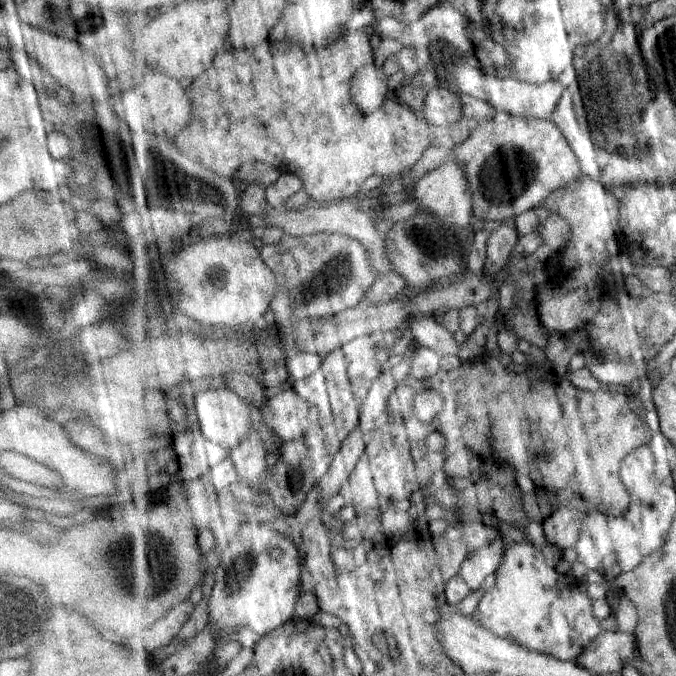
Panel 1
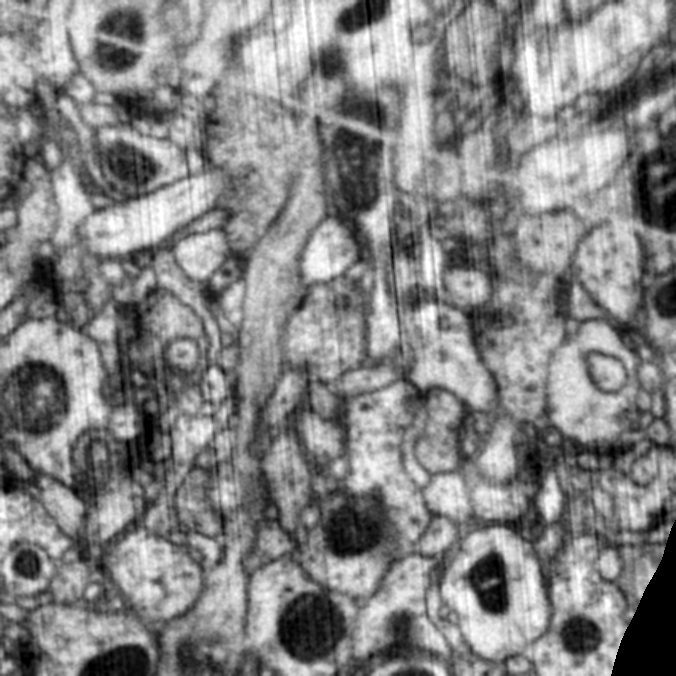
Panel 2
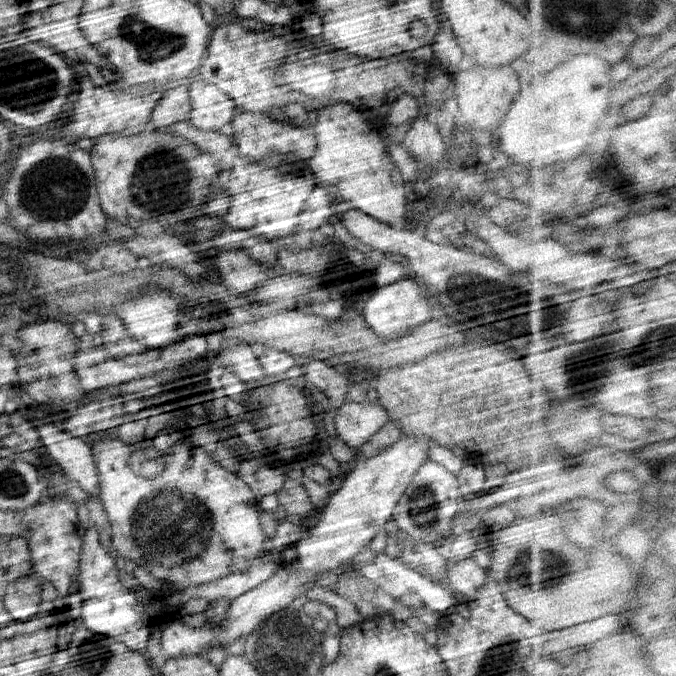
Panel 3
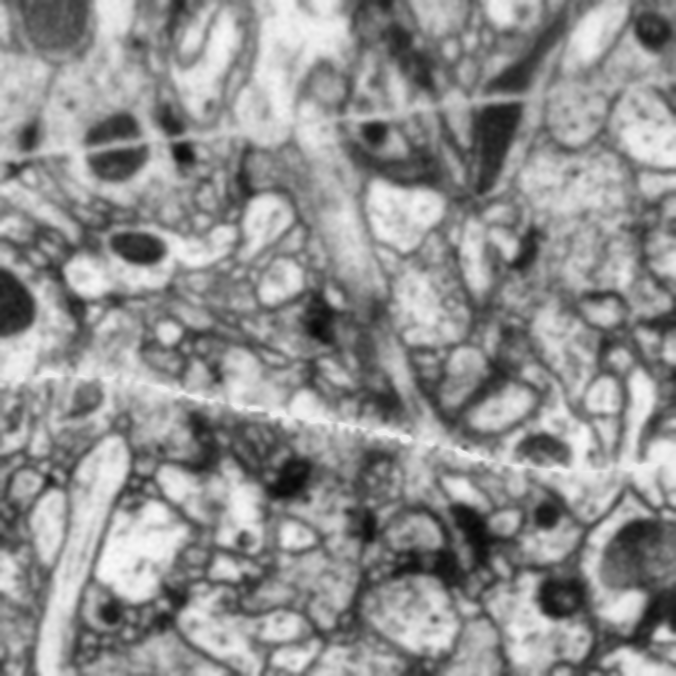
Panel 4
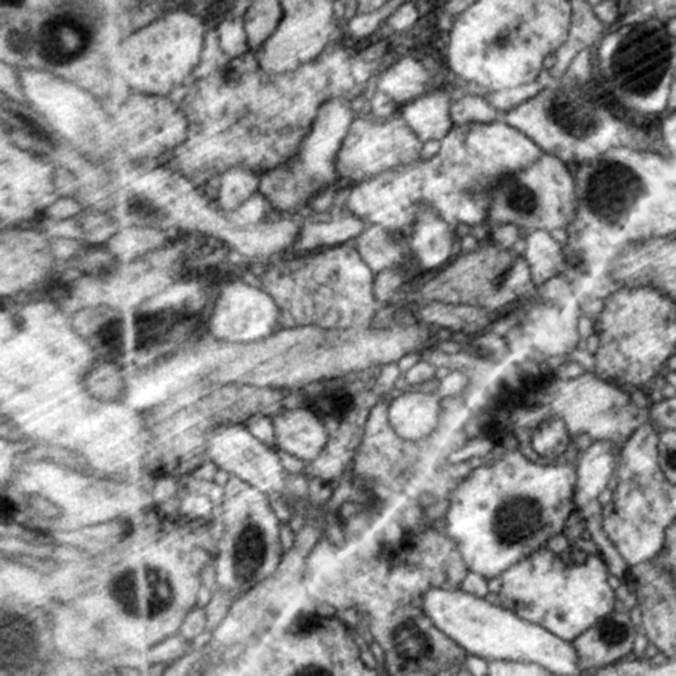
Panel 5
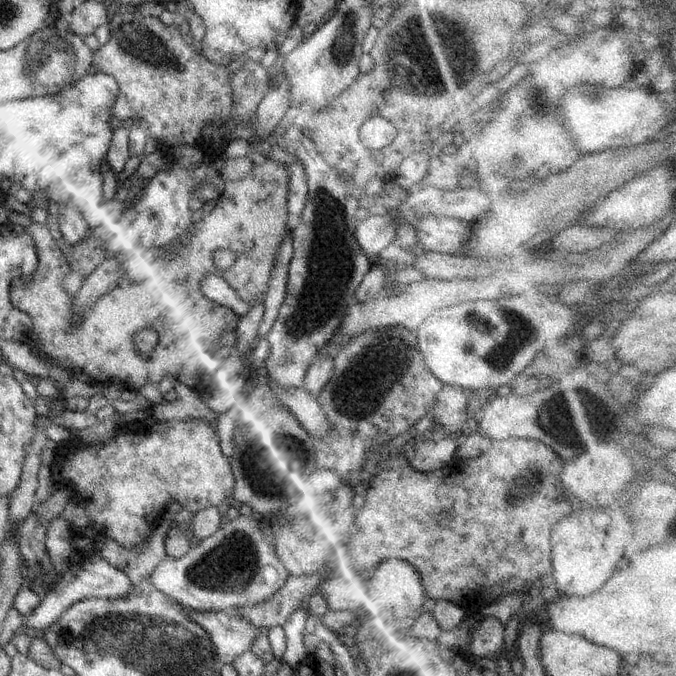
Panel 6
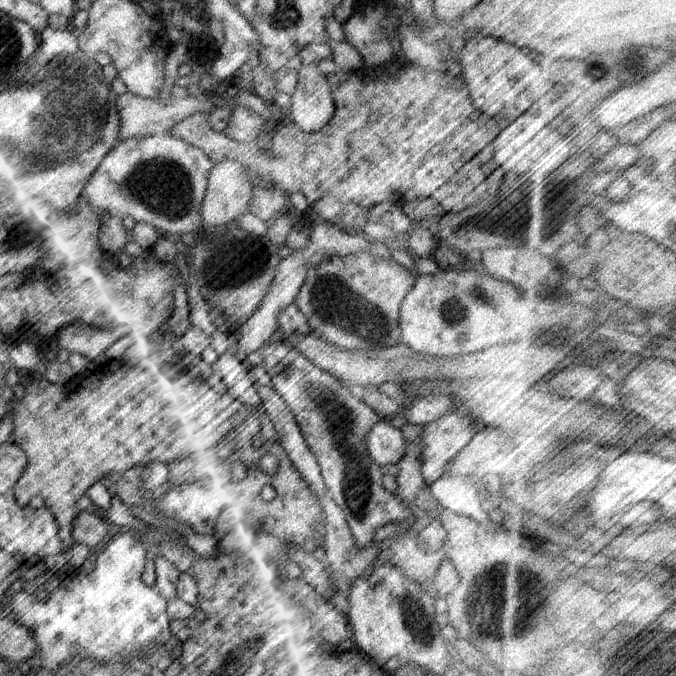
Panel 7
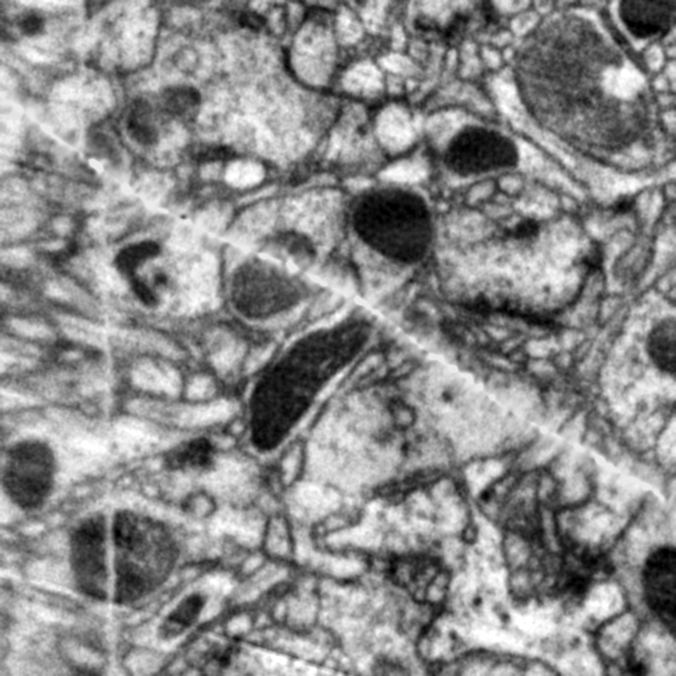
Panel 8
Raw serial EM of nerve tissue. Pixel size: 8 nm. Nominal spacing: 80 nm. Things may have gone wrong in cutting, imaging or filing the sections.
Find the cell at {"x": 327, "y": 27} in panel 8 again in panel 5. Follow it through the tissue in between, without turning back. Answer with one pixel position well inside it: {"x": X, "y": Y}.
{"x": 315, "y": 170}

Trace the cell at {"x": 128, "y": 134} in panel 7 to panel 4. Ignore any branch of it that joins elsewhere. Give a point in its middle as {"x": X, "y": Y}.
{"x": 642, "y": 391}

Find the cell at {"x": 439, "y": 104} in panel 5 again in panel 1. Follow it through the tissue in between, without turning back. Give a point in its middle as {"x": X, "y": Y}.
{"x": 443, "y": 106}

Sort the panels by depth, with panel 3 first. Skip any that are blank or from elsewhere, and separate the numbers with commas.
3, 2, 5, 4, 1, 7, 6, 8

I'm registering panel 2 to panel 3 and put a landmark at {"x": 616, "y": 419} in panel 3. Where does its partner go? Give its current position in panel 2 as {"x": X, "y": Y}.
{"x": 287, "y": 16}

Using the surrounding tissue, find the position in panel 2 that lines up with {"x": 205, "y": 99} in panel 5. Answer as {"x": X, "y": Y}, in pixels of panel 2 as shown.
{"x": 551, "y": 290}

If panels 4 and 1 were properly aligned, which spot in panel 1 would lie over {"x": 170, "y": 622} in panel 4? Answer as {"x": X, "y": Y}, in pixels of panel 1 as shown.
{"x": 616, "y": 584}

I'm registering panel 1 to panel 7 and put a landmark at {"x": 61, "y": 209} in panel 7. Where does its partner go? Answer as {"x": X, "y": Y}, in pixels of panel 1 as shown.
{"x": 612, "y": 201}

